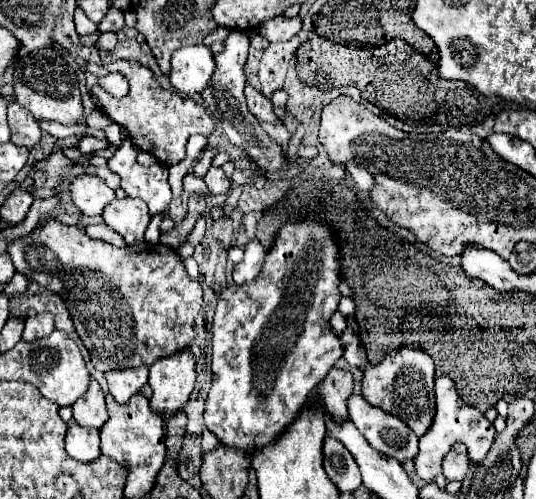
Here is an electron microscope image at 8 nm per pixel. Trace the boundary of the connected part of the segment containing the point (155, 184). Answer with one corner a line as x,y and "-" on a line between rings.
124,140
108,160
108,168
120,176
120,186
127,197
142,198
147,203
150,216
166,214
172,200
168,168
164,168
164,164
152,164
146,168
138,164
136,154
138,150
132,148
132,142

